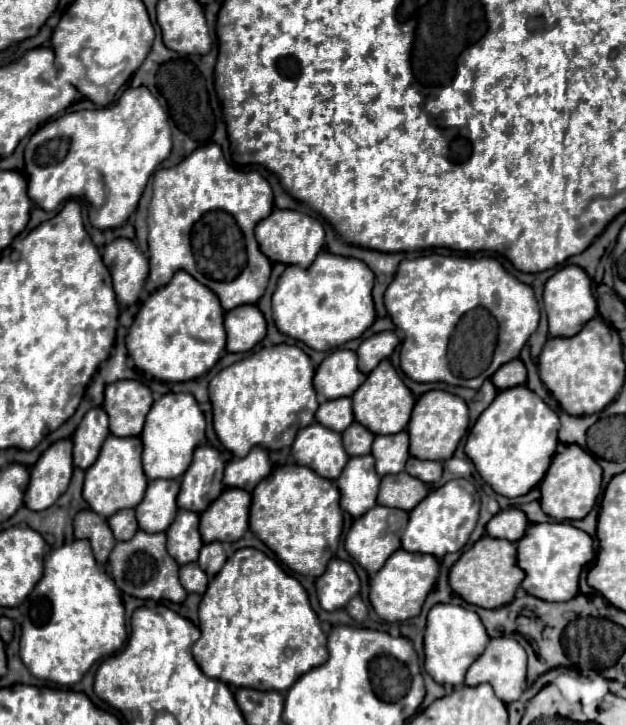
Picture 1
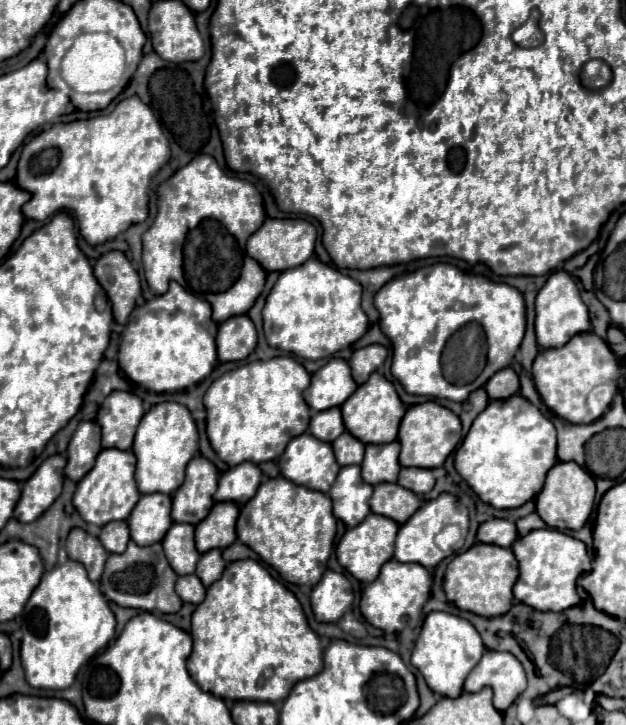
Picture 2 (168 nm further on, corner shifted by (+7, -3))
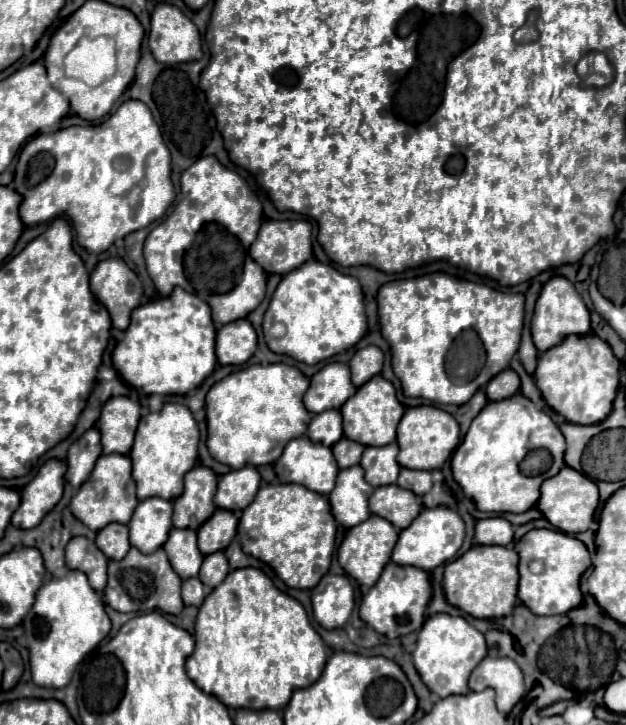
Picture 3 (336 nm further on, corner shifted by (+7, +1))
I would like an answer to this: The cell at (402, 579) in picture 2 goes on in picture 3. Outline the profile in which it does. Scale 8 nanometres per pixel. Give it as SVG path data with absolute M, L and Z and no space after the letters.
M390 562L386 564L376 586L370 588L368 594L362 598L360 618L366 622L366 626L374 628L378 634L384 634L388 638L406 636L422 628L430 596L432 596L432 588L430 588L428 572L412 568L412 566L398 566Z

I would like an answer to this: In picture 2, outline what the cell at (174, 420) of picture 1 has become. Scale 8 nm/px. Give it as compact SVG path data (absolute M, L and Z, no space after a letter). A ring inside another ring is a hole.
M176 402L156 404L140 420L132 452L136 454L136 484L140 492L168 492L172 494L184 482L184 470L188 460L198 452L198 430L192 414L186 406ZM140 452L140 472L138 472Z

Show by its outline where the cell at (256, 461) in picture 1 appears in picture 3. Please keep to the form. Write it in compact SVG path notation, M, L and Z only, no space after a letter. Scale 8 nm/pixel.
M256 468L232 470L220 478L216 492L216 508L242 512L256 496L260 488L260 474Z

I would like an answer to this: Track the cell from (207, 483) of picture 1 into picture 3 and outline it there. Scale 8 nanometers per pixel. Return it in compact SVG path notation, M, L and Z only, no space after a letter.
M202 464L186 474L184 494L174 500L174 528L198 530L214 514L216 484L218 476Z

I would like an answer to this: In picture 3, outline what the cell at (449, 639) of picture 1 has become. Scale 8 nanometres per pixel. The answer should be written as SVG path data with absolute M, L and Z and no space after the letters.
M436 614L424 622L412 660L428 690L446 698L452 694L468 694L468 676L486 654L488 648L482 632L470 626L462 616Z

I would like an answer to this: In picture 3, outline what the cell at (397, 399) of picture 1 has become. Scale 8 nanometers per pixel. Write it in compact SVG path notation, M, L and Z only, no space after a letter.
M374 376L364 384L364 388L358 388L352 400L348 400L342 408L342 426L344 426L344 436L348 440L356 440L358 444L364 446L384 446L396 440L396 426L404 414L404 406L396 400L396 390L394 386L382 378Z

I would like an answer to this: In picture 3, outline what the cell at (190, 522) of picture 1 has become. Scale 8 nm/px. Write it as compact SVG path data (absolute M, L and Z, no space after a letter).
M174 528L170 532L168 542L162 548L168 554L168 560L174 568L174 572L182 580L198 576L198 570L200 570L200 564L202 564L204 556L196 546L196 532L194 530Z

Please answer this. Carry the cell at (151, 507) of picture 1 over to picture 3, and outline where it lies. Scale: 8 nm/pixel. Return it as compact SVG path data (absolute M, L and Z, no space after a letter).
M162 498L142 500L128 524L130 544L144 554L156 552L172 530L172 502Z

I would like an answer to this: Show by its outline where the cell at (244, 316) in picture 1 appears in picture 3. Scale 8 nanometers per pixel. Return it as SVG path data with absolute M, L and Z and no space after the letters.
M246 318L222 326L216 334L216 356L222 366L244 364L250 360L254 350L256 350L256 332Z

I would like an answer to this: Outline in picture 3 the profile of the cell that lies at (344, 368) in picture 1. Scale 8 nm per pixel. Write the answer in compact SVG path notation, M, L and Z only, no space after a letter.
M332 362L312 376L310 388L304 394L304 406L312 414L320 414L332 408L338 410L354 394L356 388L348 376L348 366Z

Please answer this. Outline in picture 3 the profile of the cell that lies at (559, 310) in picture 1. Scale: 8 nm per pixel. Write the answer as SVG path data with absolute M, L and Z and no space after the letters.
M554 276L544 284L538 296L536 310L532 316L532 340L538 352L546 352L548 348L560 344L570 334L578 334L578 336L590 334L590 312L582 302L580 294L576 292L574 284L564 276Z

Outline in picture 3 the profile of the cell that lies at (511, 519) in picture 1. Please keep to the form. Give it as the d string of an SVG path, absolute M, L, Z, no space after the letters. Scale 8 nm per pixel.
M500 516L494 518L486 518L486 520L478 520L476 522L476 542L478 544L500 544L500 546L508 546L512 542L514 530L512 524Z

